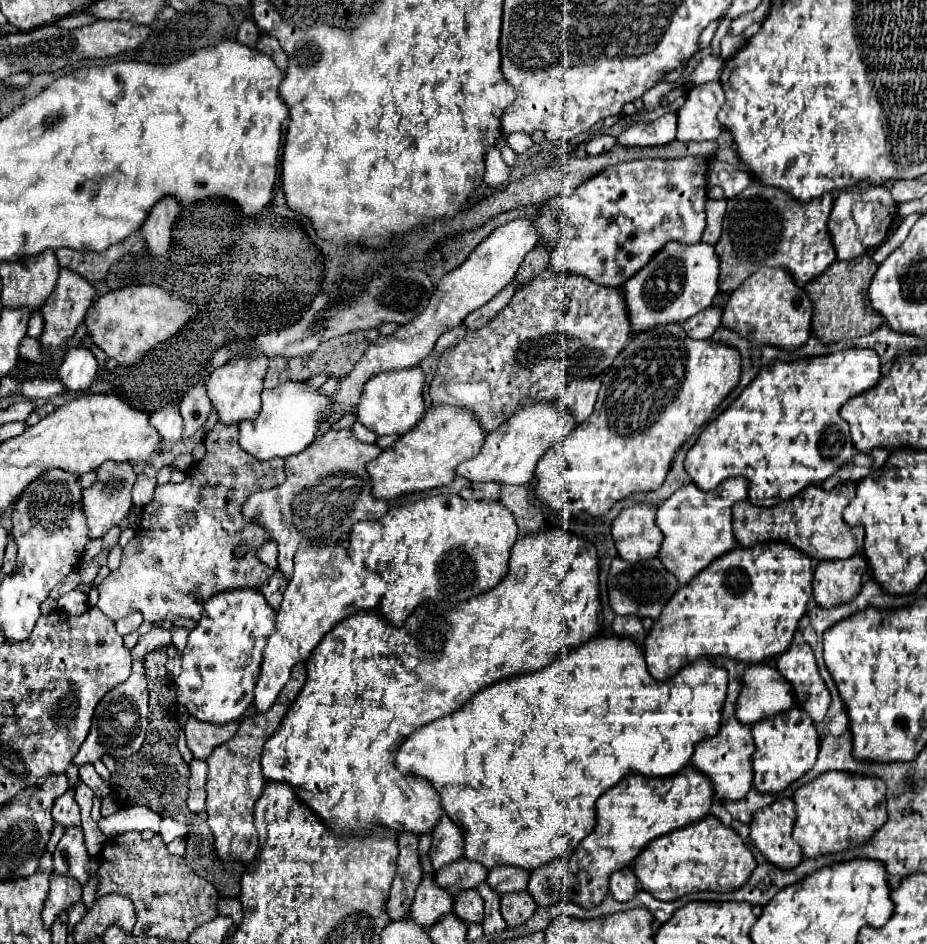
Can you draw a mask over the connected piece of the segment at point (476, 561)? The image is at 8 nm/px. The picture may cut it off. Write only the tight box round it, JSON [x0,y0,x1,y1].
[349,494,519,626]

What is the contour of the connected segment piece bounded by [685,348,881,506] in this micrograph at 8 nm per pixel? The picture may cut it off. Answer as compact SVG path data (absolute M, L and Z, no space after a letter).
M851 348L837 354L811 356L801 362L773 362L763 366L757 378L741 396L713 422L705 426L693 448L687 452L685 470L701 490L715 490L723 480L743 476L749 480L749 502L755 506L775 506L797 496L805 486L821 484L853 456L849 424L839 416L839 408L853 396L873 388L881 378L881 362L871 348Z

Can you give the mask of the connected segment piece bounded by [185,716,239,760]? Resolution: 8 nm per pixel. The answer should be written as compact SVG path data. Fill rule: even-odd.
M189 718L187 726L185 726L185 736L187 736L187 746L193 752L195 758L199 760L207 760L207 756L211 754L211 750L223 742L227 742L229 738L233 738L233 734L239 728L239 720L227 722L223 726L215 726L209 722L201 722L197 718Z

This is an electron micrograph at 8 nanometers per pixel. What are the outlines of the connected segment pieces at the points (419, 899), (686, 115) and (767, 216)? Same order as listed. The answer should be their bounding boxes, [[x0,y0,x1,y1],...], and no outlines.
[[411,874,453,926],[677,82,725,142],[715,180,835,292]]

